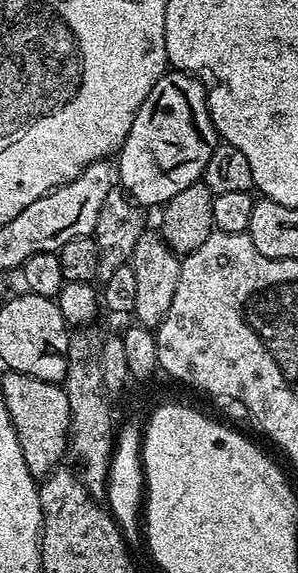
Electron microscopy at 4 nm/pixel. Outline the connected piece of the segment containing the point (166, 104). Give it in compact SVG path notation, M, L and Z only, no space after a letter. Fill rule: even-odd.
M170 70L154 84L134 116L133 127L117 155L118 182L136 204L143 207L162 206L178 192L200 182L205 166L218 144L219 136L209 113L207 91L203 82L183 70Z

